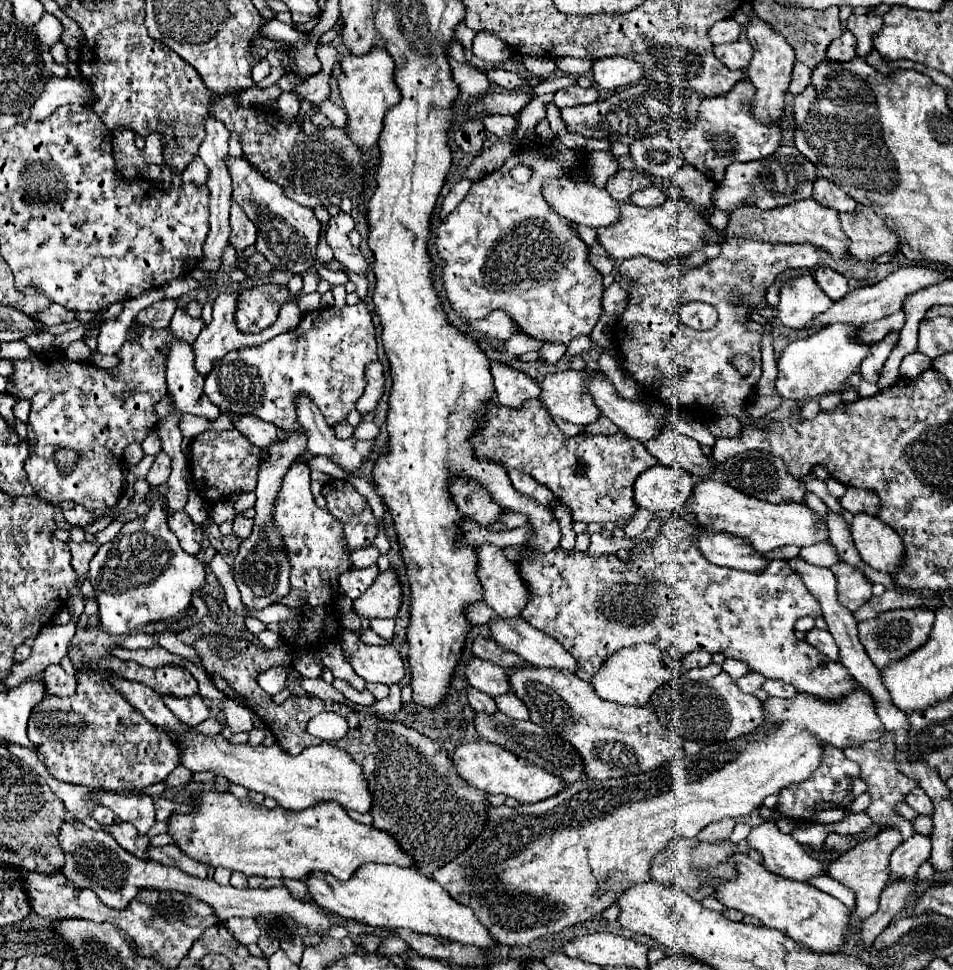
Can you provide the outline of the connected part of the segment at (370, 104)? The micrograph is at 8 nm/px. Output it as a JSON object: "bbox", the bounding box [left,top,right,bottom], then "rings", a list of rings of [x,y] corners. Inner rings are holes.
{"bbox":[337,48,401,154],"rings":[[[373,48],[371,54],[365,56],[345,54],[341,58],[341,74],[337,84],[343,98],[343,108],[347,110],[345,132],[363,154],[367,154],[377,144],[377,138],[383,130],[385,112],[401,100],[401,94],[393,82],[393,66],[393,58],[381,48]]]}

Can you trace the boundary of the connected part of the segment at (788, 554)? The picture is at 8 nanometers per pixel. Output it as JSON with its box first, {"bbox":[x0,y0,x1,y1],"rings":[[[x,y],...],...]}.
{"bbox":[764,546,800,562],"rings":[[[784,546],[782,548],[778,548],[777,550],[769,552],[764,556],[769,562],[775,559],[789,560],[798,556],[799,552],[800,552],[800,548]]]}

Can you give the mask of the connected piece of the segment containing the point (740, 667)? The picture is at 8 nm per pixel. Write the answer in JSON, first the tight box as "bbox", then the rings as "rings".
{"bbox":[721,658,753,680],"rings":[[[725,658],[725,662],[721,666],[733,680],[739,680],[739,678],[747,676],[749,672],[753,672],[743,660],[735,660],[735,658]]]}

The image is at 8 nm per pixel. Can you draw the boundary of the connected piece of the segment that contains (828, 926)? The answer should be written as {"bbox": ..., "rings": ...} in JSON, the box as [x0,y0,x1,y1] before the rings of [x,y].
{"bbox":[703,854,849,952],"rings":[[[733,854],[729,856],[729,860],[735,864],[737,870],[735,878],[719,880],[715,876],[707,876],[703,882],[705,888],[713,890],[715,900],[725,904],[727,908],[735,908],[743,914],[759,918],[763,926],[787,934],[811,952],[837,952],[841,948],[843,934],[847,932],[849,922],[849,910],[843,902],[807,882],[795,882],[771,874],[747,854]]]}

